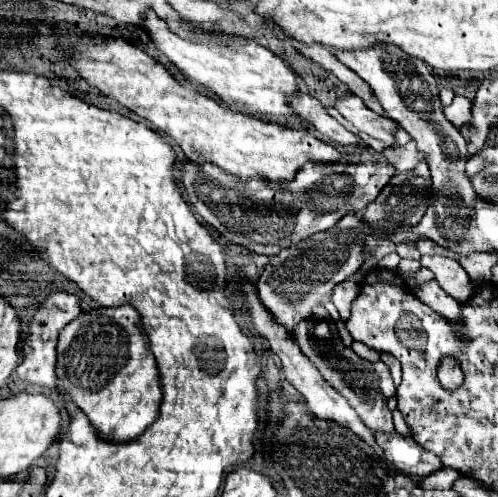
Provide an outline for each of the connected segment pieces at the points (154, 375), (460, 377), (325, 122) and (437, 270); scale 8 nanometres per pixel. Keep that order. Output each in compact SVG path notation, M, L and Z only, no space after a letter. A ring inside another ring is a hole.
M130 304L82 312L62 328L56 354L62 390L88 416L100 440L132 442L158 418L162 402L158 368L140 330L140 316Z
M444 356L440 366L438 366L438 380L444 388L458 388L464 382L464 372L460 368L460 362L456 358L448 358Z
M296 92L294 96L290 96L290 106L306 124L314 126L332 144L340 144L340 146L360 146L362 144L362 140L356 134L348 132L342 124L338 124L326 112L326 108L320 104L318 98L314 98L306 92Z
M422 256L420 264L432 270L436 282L458 302L467 302L472 297L475 285L458 260L450 256Z

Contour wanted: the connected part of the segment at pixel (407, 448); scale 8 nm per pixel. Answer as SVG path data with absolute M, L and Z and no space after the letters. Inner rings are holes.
M374 434L376 442L386 454L386 460L394 464L398 472L406 472L408 476L430 476L444 468L442 460L432 452L426 452L414 438L406 438L400 434Z

